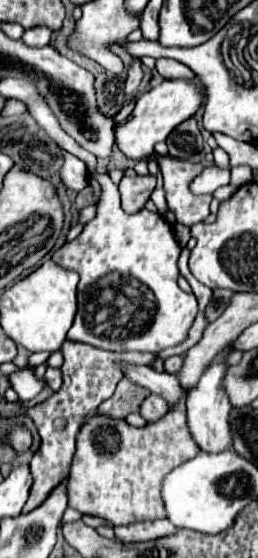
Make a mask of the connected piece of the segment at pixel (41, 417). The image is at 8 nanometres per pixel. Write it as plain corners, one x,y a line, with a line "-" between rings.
68,340
62,346
62,354
64,354
64,364
62,364
64,382
62,382
60,390
54,392
46,402
26,408
26,414
32,418
34,426
38,428
42,442
30,462
34,484
32,484
32,494
24,506
24,512
32,512
34,508
38,508
50,496
50,492
68,478
70,462
74,456
76,434
78,434
84,418
88,414
96,412
100,402
104,402
106,398
110,398
114,394
116,384
123,378
119,363
149,365
157,358
156,353
106,352
106,350
96,350
94,346
82,346
82,344
68,342

